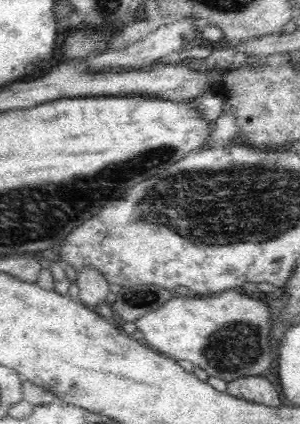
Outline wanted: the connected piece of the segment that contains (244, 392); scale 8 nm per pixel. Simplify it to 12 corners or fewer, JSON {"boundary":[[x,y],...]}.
{"boundary":[[263,375],[235,379],[226,393],[253,404],[282,405]]}

